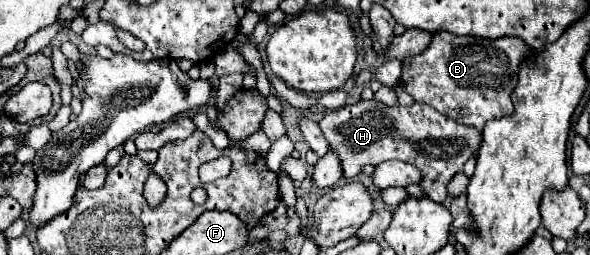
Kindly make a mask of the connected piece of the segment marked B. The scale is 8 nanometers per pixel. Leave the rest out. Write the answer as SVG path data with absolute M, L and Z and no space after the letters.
M437 32L419 56L403 60L401 86L415 102L433 106L457 124L483 130L487 120L513 114L511 92L517 86L519 66L529 56L531 50L521 38L503 36L495 40L477 40L473 36Z

